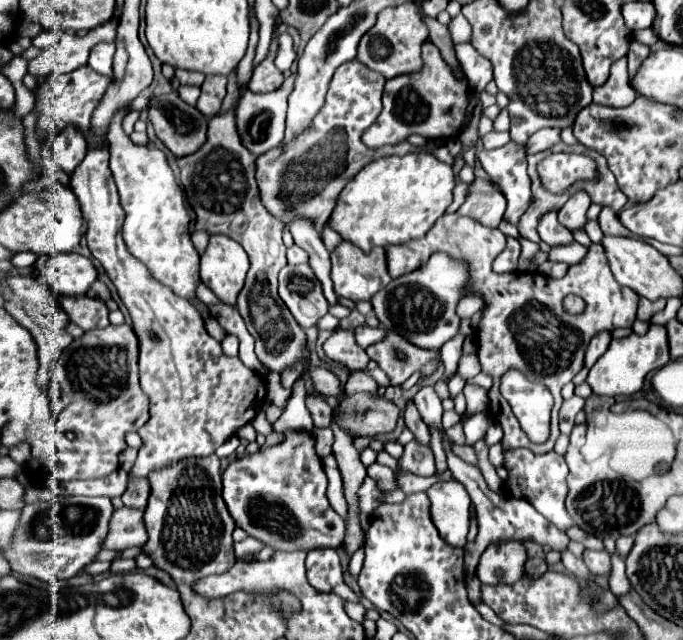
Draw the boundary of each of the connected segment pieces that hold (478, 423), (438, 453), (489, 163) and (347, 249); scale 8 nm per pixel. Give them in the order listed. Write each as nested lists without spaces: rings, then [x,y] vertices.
[[[485,410],[465,422],[463,431],[468,445],[473,446],[478,439],[481,439],[485,435],[492,423],[489,415],[491,415],[489,410]]]
[[[430,428],[429,429],[431,440],[430,440],[430,448],[434,453],[435,463],[437,474],[441,474],[444,472],[448,466],[447,466],[447,458],[442,446],[442,435],[439,430]]]
[[[510,141],[504,147],[492,151],[482,149],[478,153],[478,161],[486,169],[490,179],[500,185],[508,201],[506,217],[510,221],[518,221],[518,217],[526,211],[530,203],[530,177],[528,177],[526,149]]]
[[[342,241],[330,253],[330,259],[332,259],[334,291],[340,297],[348,297],[352,301],[370,301],[380,289],[384,289],[392,281],[388,273],[388,263],[386,263],[386,249],[372,249],[372,253],[364,253],[356,245]]]

